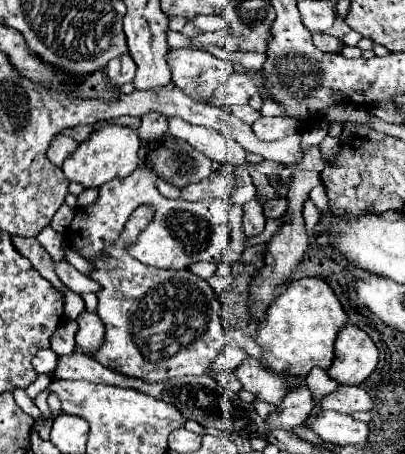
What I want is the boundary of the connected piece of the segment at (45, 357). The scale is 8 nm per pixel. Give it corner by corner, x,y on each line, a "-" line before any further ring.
42,349
38,355
34,355
34,371
38,371
38,375
52,375
56,361
58,355
52,349

